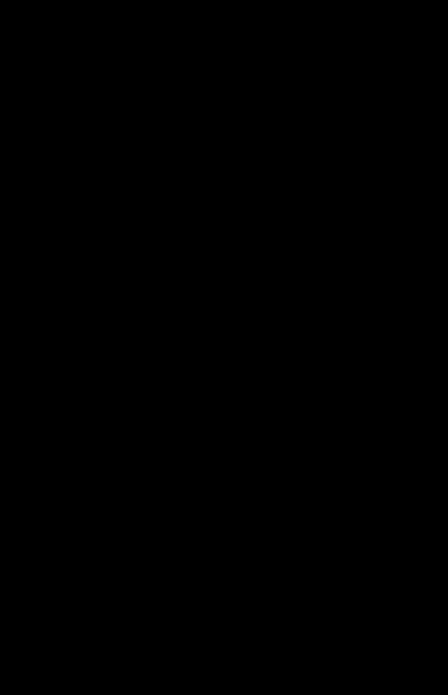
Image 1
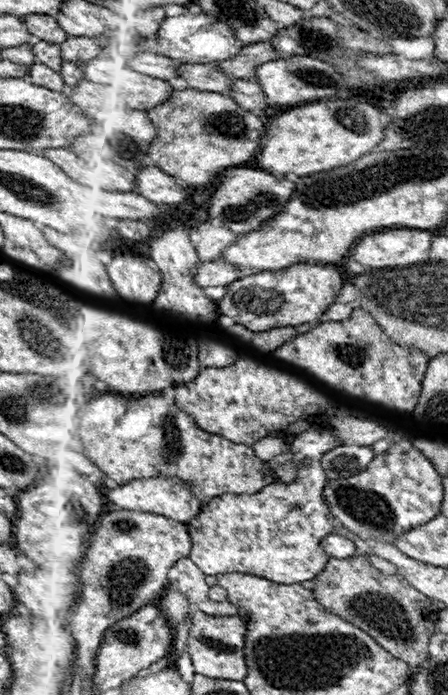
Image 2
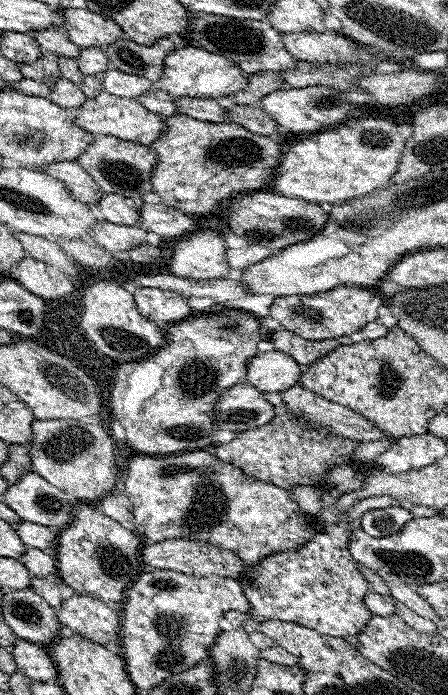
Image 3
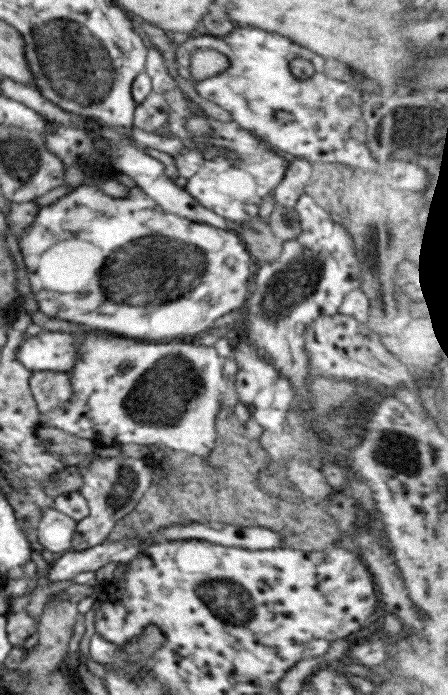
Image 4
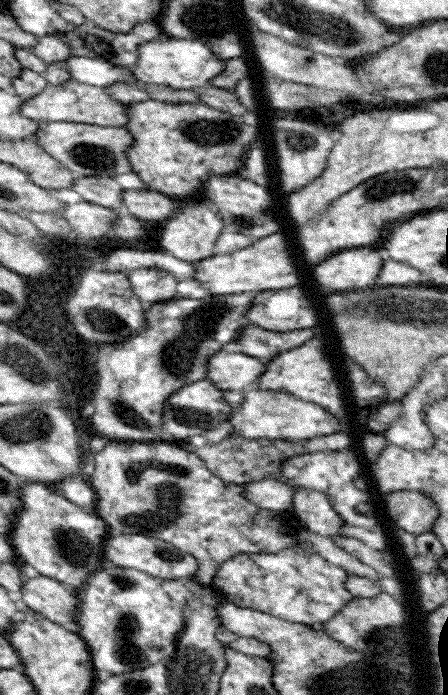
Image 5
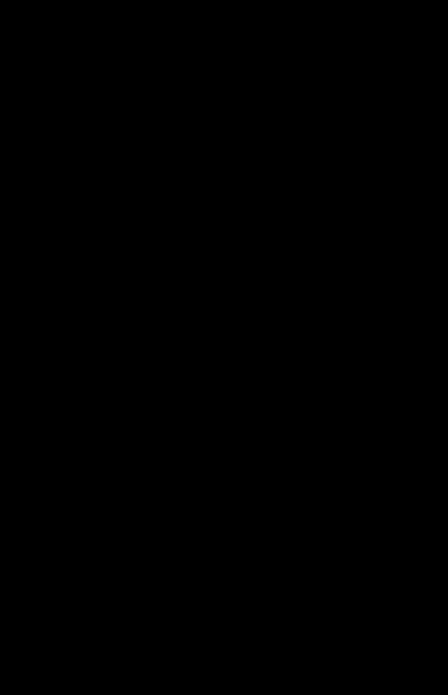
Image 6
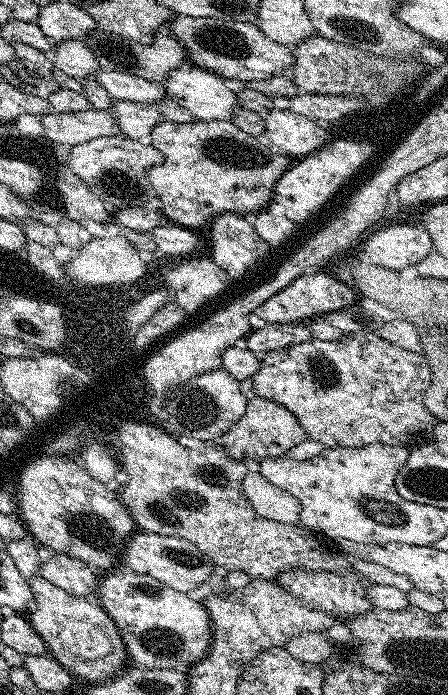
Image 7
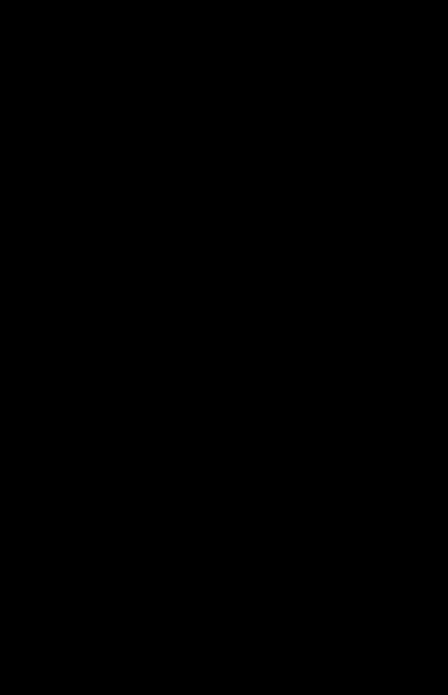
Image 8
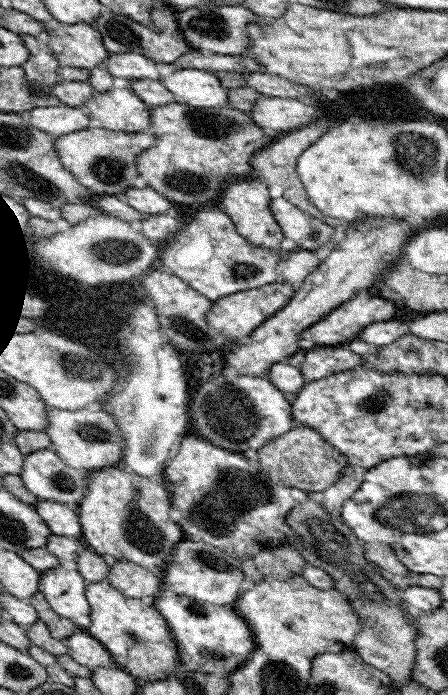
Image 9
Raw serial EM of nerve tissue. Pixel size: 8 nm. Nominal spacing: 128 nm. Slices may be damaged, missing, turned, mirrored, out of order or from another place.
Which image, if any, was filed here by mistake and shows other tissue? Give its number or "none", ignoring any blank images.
4

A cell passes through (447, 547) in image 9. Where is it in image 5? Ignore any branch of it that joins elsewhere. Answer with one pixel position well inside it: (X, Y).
(335, 472)

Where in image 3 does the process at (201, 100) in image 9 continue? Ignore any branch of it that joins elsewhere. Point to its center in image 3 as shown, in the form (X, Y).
(189, 72)

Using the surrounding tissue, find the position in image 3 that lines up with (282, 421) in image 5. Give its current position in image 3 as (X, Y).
(314, 427)

